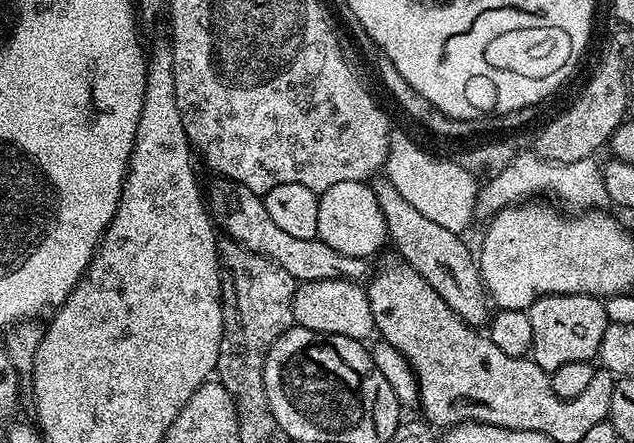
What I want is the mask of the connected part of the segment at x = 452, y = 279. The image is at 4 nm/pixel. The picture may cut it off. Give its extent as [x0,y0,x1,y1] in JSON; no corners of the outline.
[374,178,489,326]

